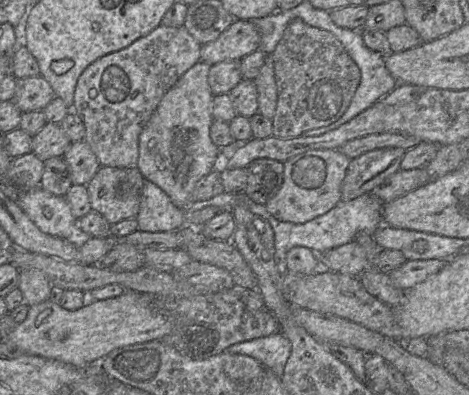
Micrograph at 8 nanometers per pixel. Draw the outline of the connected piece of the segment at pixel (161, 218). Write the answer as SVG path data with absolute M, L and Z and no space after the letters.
M144 178L140 209L135 217L144 232L166 232L187 225L187 213L175 206L167 193Z

